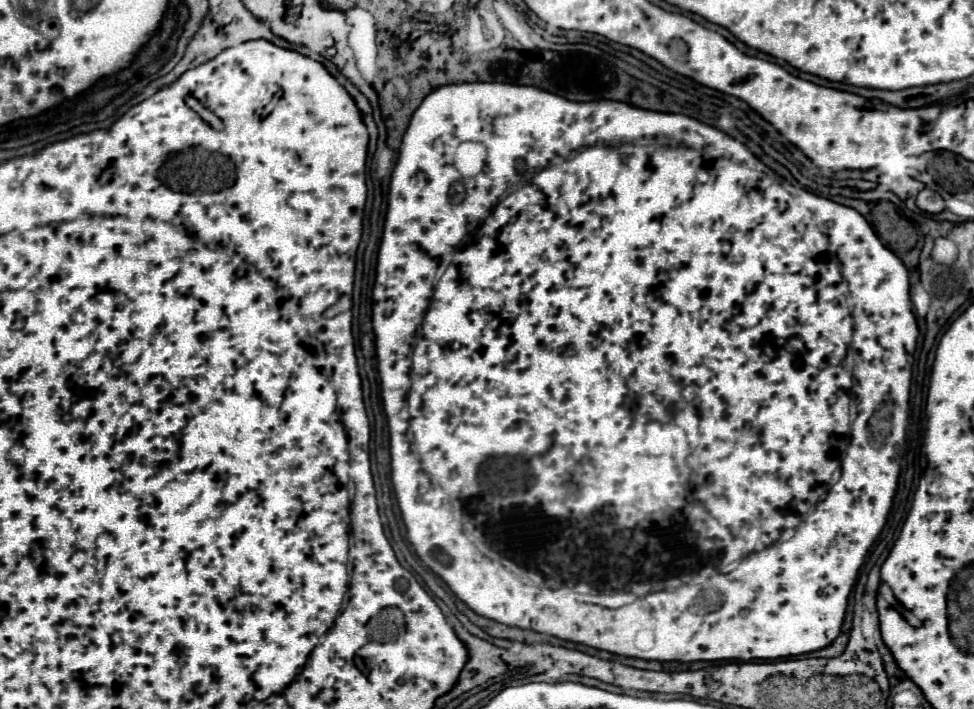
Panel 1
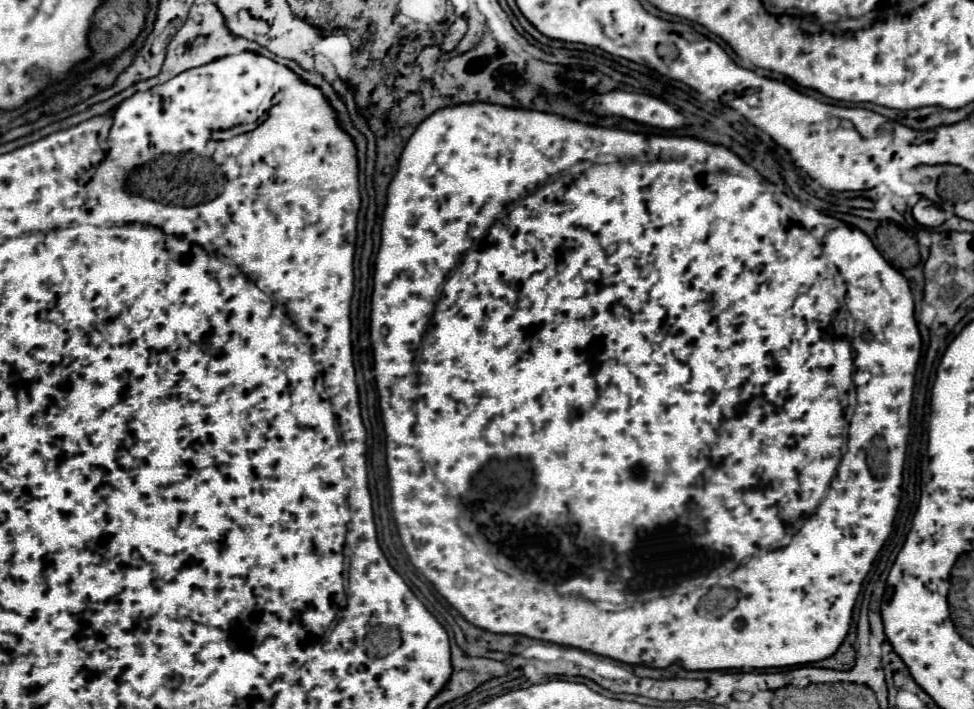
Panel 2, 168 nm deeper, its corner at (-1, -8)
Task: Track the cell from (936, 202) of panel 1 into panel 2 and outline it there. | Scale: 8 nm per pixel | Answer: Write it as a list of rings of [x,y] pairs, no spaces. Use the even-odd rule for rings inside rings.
[[[921,198],[913,206],[913,218],[925,228],[937,228],[945,222],[945,212],[939,206],[935,206],[931,200]]]

